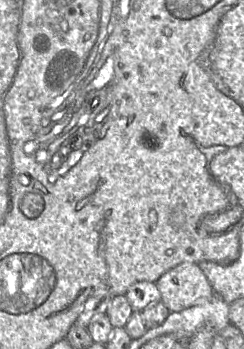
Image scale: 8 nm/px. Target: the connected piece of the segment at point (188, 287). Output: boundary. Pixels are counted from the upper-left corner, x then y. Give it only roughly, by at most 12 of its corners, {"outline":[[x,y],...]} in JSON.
{"outline":[[183,262],[156,282],[170,312],[216,296],[199,264]]}

